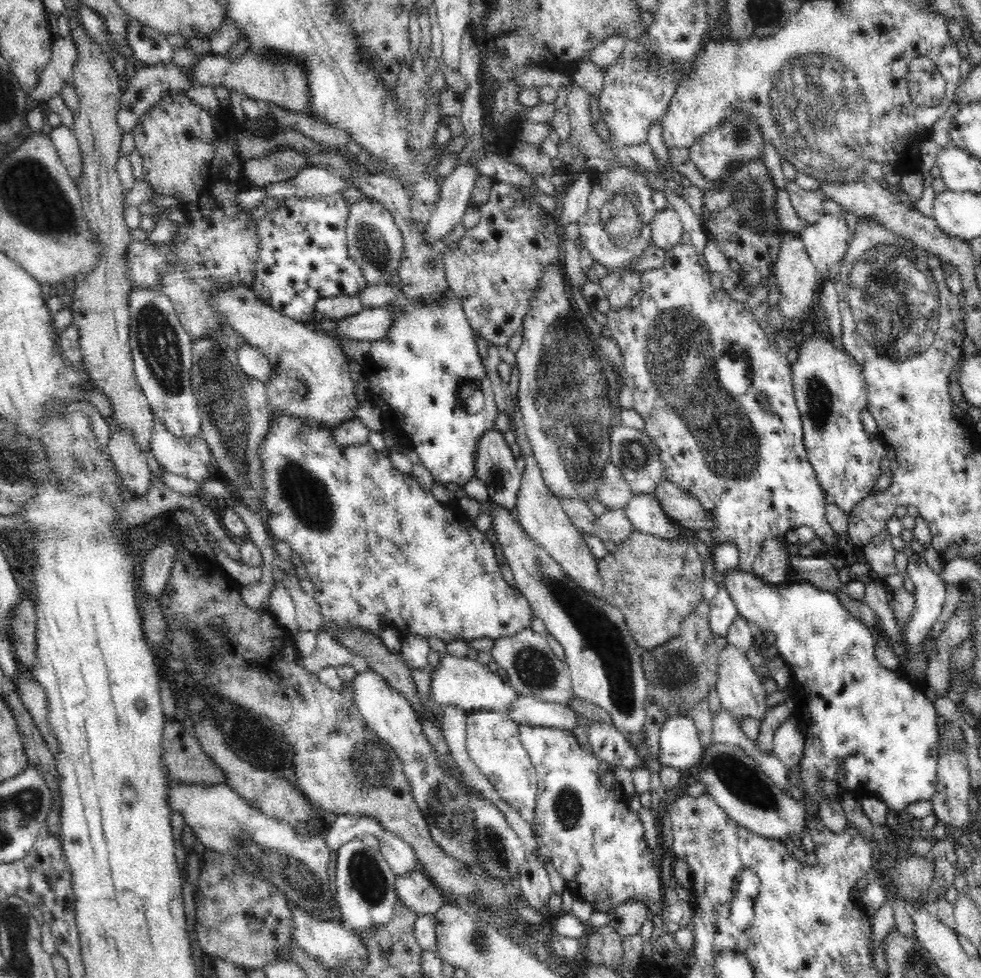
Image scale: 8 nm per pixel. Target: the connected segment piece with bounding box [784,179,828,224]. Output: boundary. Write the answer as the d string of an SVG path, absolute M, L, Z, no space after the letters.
M786 179L784 190L789 194L790 202L796 208L797 215L801 217L801 220L812 224L824 214L822 202L828 198L822 190L804 190L790 179Z

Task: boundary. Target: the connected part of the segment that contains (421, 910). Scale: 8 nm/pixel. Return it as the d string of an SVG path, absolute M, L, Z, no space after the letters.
M421 869L396 877L395 887L397 898L402 899L416 916L434 915L444 906L444 895Z

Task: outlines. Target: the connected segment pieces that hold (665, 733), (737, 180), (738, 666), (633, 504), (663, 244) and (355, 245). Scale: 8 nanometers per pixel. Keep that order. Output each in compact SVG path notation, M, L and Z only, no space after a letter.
M687 715L671 716L661 725L657 748L661 766L673 766L688 773L698 766L705 750L694 720Z
M762 159L752 160L724 174L721 183L726 193L716 189L704 192L700 219L708 239L718 241L726 259L734 264L733 275L739 278L739 283L730 291L730 297L740 303L746 302L750 295L746 289L748 286L756 286L770 271L774 271L780 243L787 233L776 216L775 194L778 188L770 180Z
M722 641L722 650L718 654L716 680L721 705L734 717L734 721L738 722L737 718L741 716L743 718L750 716L750 718L755 718L757 722L762 723L768 712L765 703L767 692L763 689L763 683L760 681L758 673L752 667L752 664L748 661L744 651L740 651L739 648Z
M653 494L635 495L622 508L636 531L652 533L667 540L693 538L694 542L698 541L696 530L677 526L669 520Z
M670 205L654 215L651 224L652 244L665 251L670 250L680 242L682 233L682 222L678 212Z
M364 197L350 208L346 219L346 236L348 237L349 252L364 269L364 277L370 285L384 285L390 280L392 272L399 270L403 256L403 236L392 213L378 201Z

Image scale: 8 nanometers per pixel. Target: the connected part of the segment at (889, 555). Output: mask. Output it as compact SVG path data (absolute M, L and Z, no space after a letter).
M885 529L862 547L865 563L870 567L871 574L879 580L899 574L894 564L894 556L898 552L892 546L892 538Z

